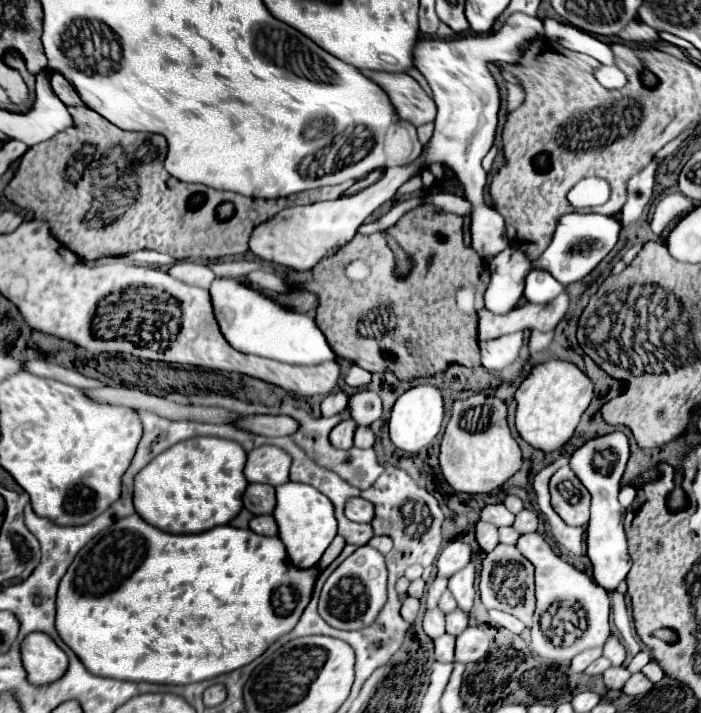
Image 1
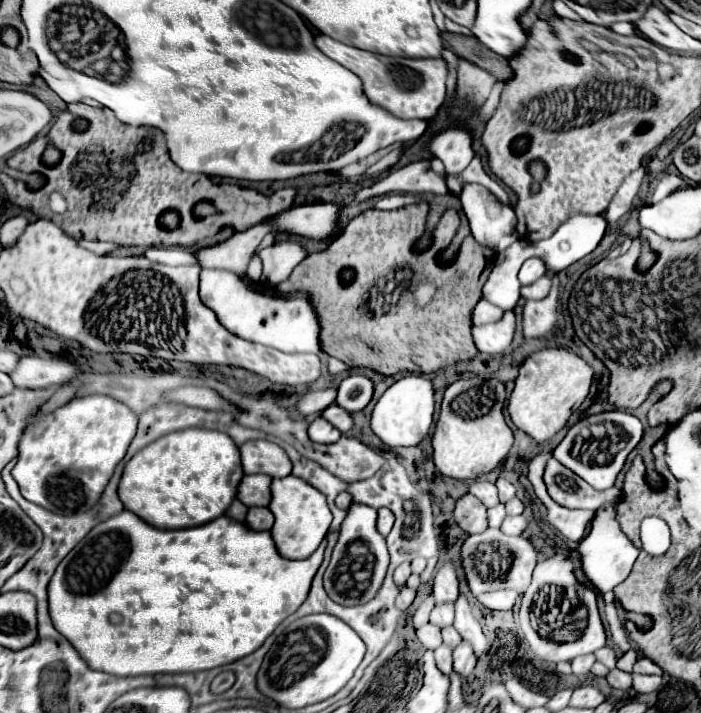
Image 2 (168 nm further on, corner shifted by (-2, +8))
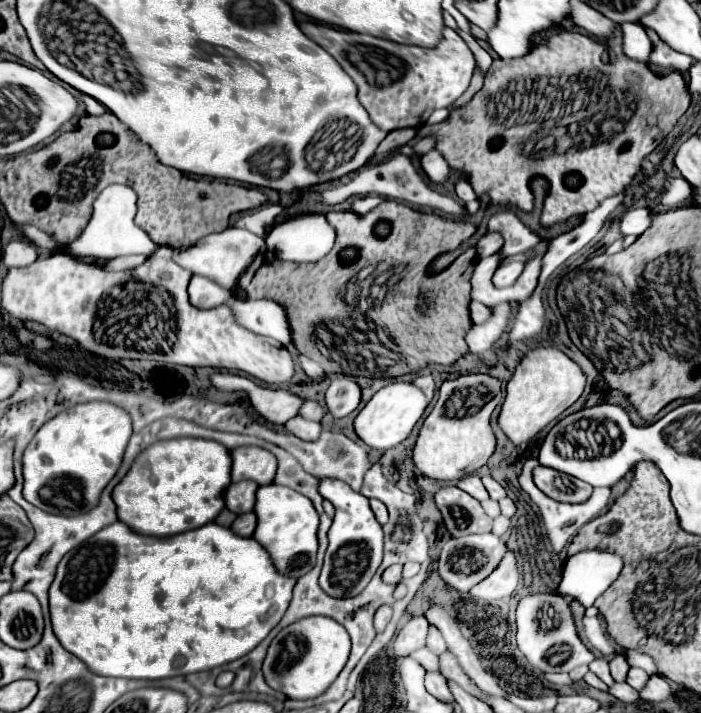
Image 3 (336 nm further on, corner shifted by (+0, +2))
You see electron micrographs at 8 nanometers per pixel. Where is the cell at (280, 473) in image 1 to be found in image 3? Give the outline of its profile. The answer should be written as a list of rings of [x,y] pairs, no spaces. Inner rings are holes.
[[[242,446],[230,450],[232,456],[232,480],[254,480],[260,486],[272,484],[278,470],[278,460],[272,452],[256,446]]]

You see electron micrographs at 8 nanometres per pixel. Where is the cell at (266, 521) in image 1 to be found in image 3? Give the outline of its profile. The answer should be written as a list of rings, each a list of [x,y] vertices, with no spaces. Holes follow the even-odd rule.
[[[250,512],[250,514],[240,514],[234,524],[232,524],[232,530],[238,534],[238,536],[252,536],[254,530],[256,530],[256,514]]]

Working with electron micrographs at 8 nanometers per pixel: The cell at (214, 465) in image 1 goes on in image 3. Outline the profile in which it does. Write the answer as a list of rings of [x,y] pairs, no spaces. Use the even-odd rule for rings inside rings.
[[[204,438],[160,440],[138,454],[122,482],[112,490],[118,518],[138,534],[174,536],[204,526],[224,510],[222,494],[230,486],[232,458],[226,446]]]

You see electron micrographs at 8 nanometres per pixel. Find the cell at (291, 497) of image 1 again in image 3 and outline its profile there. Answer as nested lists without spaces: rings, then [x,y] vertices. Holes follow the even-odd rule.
[[[280,484],[260,486],[256,492],[254,514],[258,516],[254,540],[258,540],[268,550],[268,554],[274,558],[276,568],[282,574],[300,576],[306,574],[316,564],[316,550],[318,550],[316,532],[320,518],[306,496]]]

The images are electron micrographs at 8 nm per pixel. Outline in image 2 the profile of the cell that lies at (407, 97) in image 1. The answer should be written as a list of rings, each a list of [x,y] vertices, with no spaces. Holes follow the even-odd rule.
[[[316,34],[314,42],[316,42],[316,48],[322,50],[326,56],[340,62],[348,70],[352,70],[362,80],[364,94],[368,96],[368,100],[388,110],[392,116],[430,120],[444,102],[446,80],[448,80],[450,70],[448,70],[446,58],[442,56],[438,58],[394,58],[394,56],[360,50],[356,46],[338,42],[326,34]]]

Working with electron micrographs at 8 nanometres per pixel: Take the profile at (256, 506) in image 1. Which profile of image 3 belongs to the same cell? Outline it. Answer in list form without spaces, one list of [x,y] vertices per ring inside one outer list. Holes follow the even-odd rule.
[[[242,480],[242,482],[230,484],[226,494],[224,494],[226,508],[236,512],[236,514],[252,512],[254,504],[256,504],[256,490],[258,490],[258,484],[250,482],[250,480]]]

